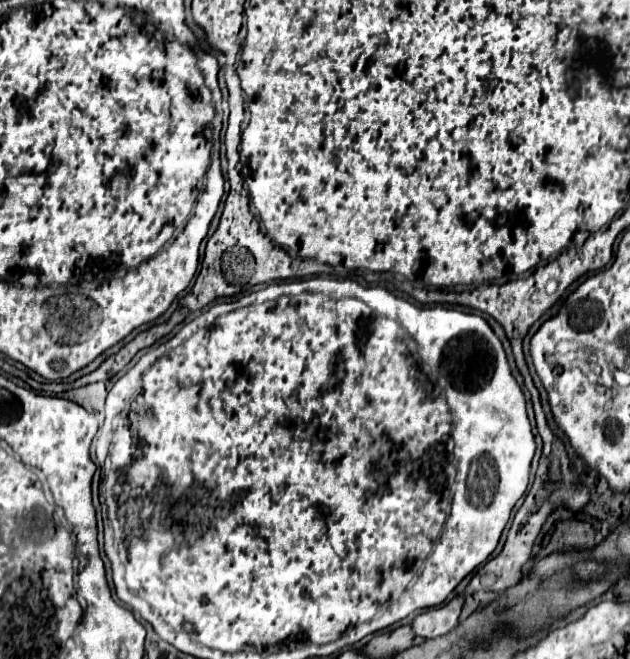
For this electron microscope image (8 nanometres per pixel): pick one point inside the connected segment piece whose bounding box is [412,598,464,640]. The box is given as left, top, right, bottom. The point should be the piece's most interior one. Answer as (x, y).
(433, 623)

